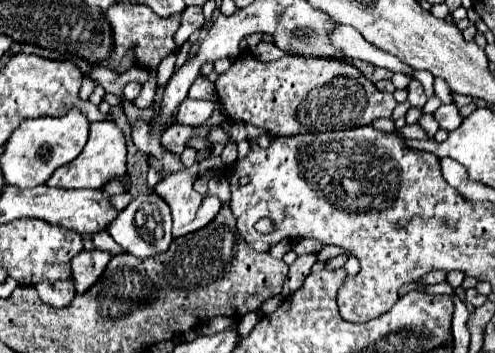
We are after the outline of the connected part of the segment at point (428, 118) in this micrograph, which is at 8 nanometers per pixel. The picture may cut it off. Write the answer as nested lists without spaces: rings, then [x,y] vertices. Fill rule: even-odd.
[[[423,115],[423,117],[419,119],[419,125],[423,127],[429,138],[435,137],[435,133],[437,133],[437,129],[439,129],[437,121],[433,119],[433,115]]]

